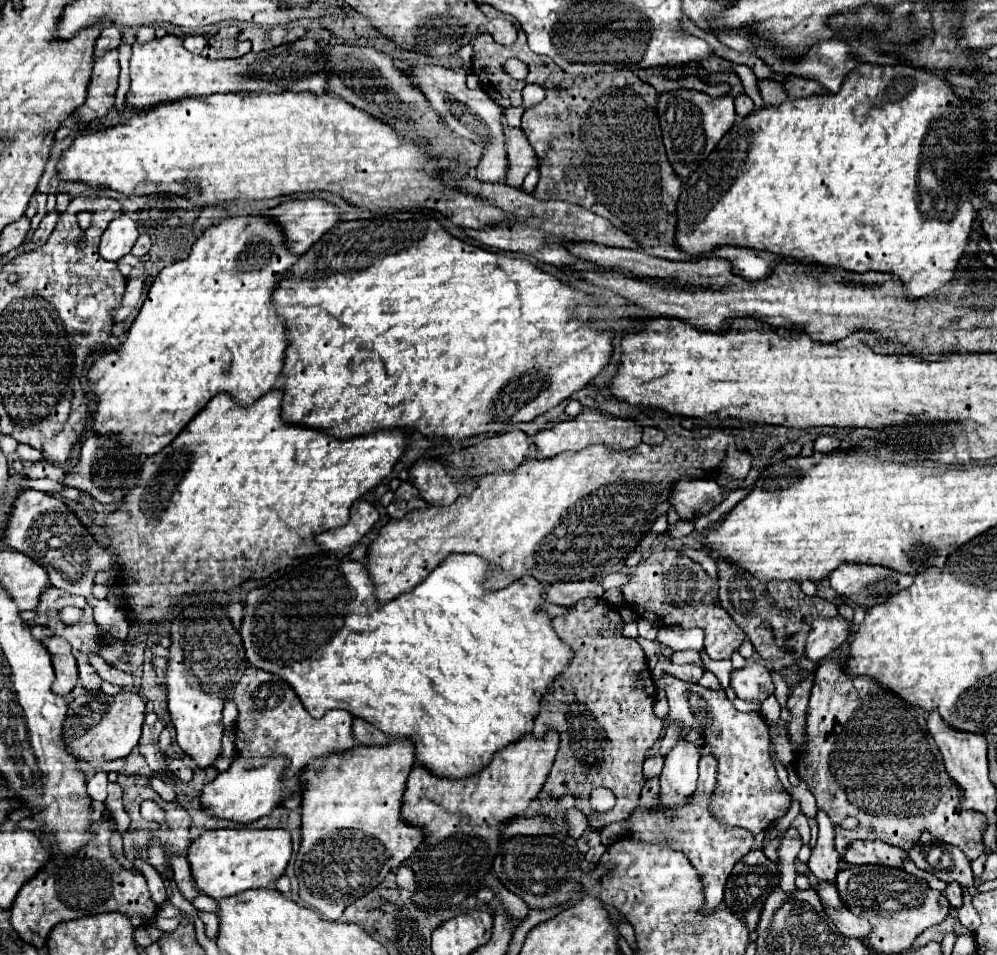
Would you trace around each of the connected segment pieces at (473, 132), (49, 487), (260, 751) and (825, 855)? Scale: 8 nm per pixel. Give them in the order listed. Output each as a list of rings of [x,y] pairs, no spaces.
[[[464,62],[462,70],[446,70],[440,66],[426,66],[426,70],[414,70],[416,76],[412,80],[420,86],[430,106],[442,116],[442,120],[456,132],[456,136],[468,138],[476,144],[484,146],[484,156],[476,168],[476,178],[482,182],[502,182],[508,174],[508,156],[506,156],[506,138],[502,124],[502,108],[484,92],[484,90],[468,90],[468,62]]]
[[[24,478],[20,486],[24,489],[35,489],[49,493],[59,493],[66,488],[66,486],[50,480],[50,479],[28,479]]]
[[[248,666],[240,684],[234,690],[234,702],[238,706],[236,720],[236,750],[244,758],[276,758],[284,756],[288,760],[288,776],[296,776],[302,768],[314,760],[330,756],[330,752],[344,752],[354,746],[352,736],[352,714],[346,710],[330,710],[320,720],[312,718],[300,704],[292,686],[288,686],[280,676],[268,674],[254,666]]]
[[[818,812],[818,844],[812,850],[808,868],[822,882],[836,882],[836,874],[840,870],[840,856],[834,848],[834,826],[824,812]]]

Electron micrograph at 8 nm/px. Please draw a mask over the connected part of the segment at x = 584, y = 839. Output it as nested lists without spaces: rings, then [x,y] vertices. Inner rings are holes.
[[[590,828],[576,842],[576,846],[582,854],[586,854],[592,846],[598,846],[598,844],[600,844],[600,834],[598,834],[598,830],[590,830]]]

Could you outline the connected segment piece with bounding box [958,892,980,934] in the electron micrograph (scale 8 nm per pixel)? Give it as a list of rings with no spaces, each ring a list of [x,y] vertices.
[[[964,892],[964,906],[958,910],[958,920],[960,920],[960,924],[964,926],[964,928],[968,928],[972,934],[974,934],[974,930],[980,926],[980,918],[978,918],[978,914],[974,912],[974,906],[972,906],[972,898]]]

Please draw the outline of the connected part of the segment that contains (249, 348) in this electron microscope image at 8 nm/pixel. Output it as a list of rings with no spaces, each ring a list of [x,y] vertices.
[[[234,216],[234,218],[224,218],[220,220],[220,224],[210,226],[192,246],[192,252],[186,260],[170,264],[166,268],[162,268],[156,276],[156,280],[152,282],[148,296],[136,316],[136,320],[130,324],[128,332],[126,332],[126,340],[110,354],[100,356],[92,368],[88,370],[88,380],[90,380],[90,390],[96,394],[96,410],[92,414],[92,430],[98,436],[118,436],[118,442],[122,446],[136,446],[140,456],[152,456],[156,452],[160,452],[164,446],[168,446],[184,428],[186,424],[216,396],[216,394],[230,394],[236,404],[240,406],[250,406],[254,404],[260,396],[264,396],[266,392],[270,392],[274,388],[274,384],[278,382],[278,376],[282,372],[282,364],[284,364],[284,350],[286,350],[286,330],[282,326],[282,322],[278,320],[278,316],[274,314],[270,296],[276,288],[276,282],[284,276],[286,268],[290,268],[294,262],[298,260],[298,256],[290,254],[284,242],[284,234],[280,232],[278,224],[262,218],[262,216]]]

